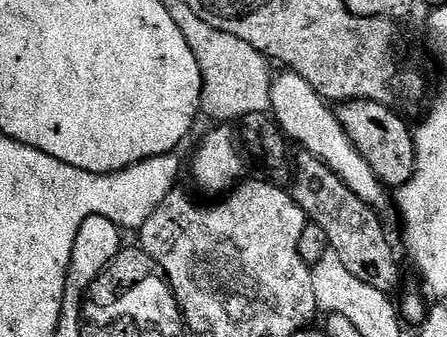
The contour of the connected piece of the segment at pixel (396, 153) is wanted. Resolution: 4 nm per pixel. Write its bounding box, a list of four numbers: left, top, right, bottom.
[338,100,416,190]

